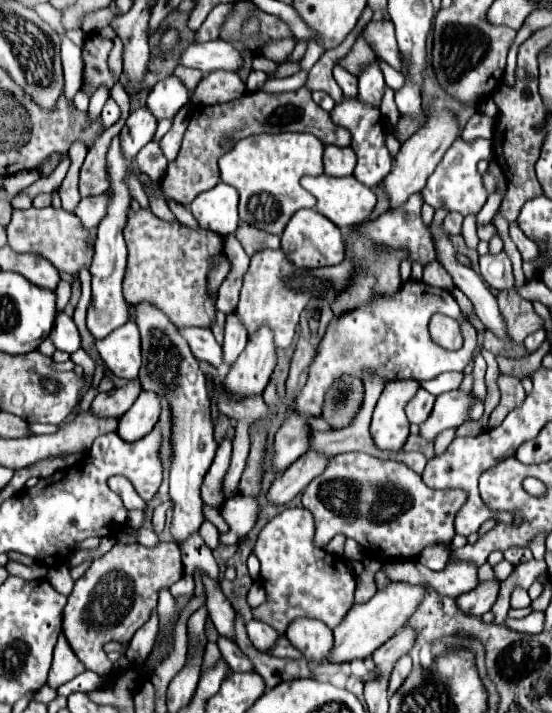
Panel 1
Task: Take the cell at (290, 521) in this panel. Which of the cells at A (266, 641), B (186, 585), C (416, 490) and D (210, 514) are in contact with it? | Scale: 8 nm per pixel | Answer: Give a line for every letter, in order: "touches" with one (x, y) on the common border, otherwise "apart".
A: touches (269, 625)
B: apart
C: touches (315, 527)
D: apart

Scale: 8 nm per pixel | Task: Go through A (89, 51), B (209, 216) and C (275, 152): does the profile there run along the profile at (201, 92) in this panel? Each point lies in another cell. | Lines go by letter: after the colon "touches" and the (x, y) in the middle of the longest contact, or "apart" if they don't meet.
A: apart
B: apart
C: apart

